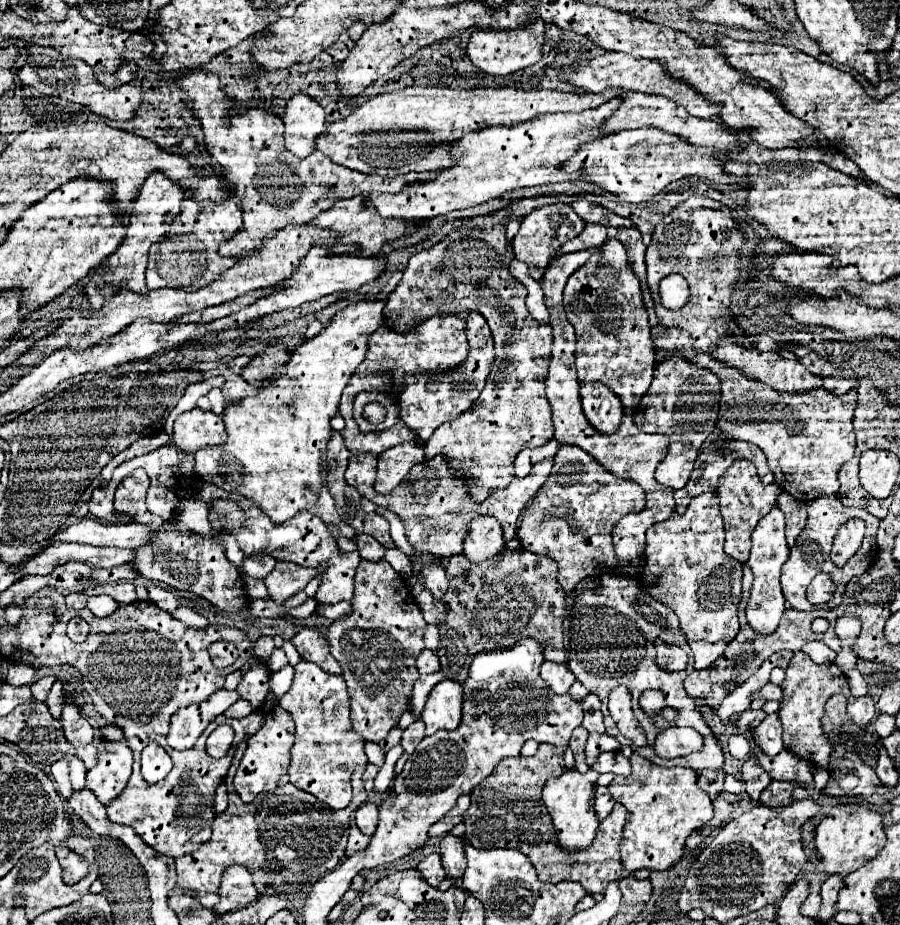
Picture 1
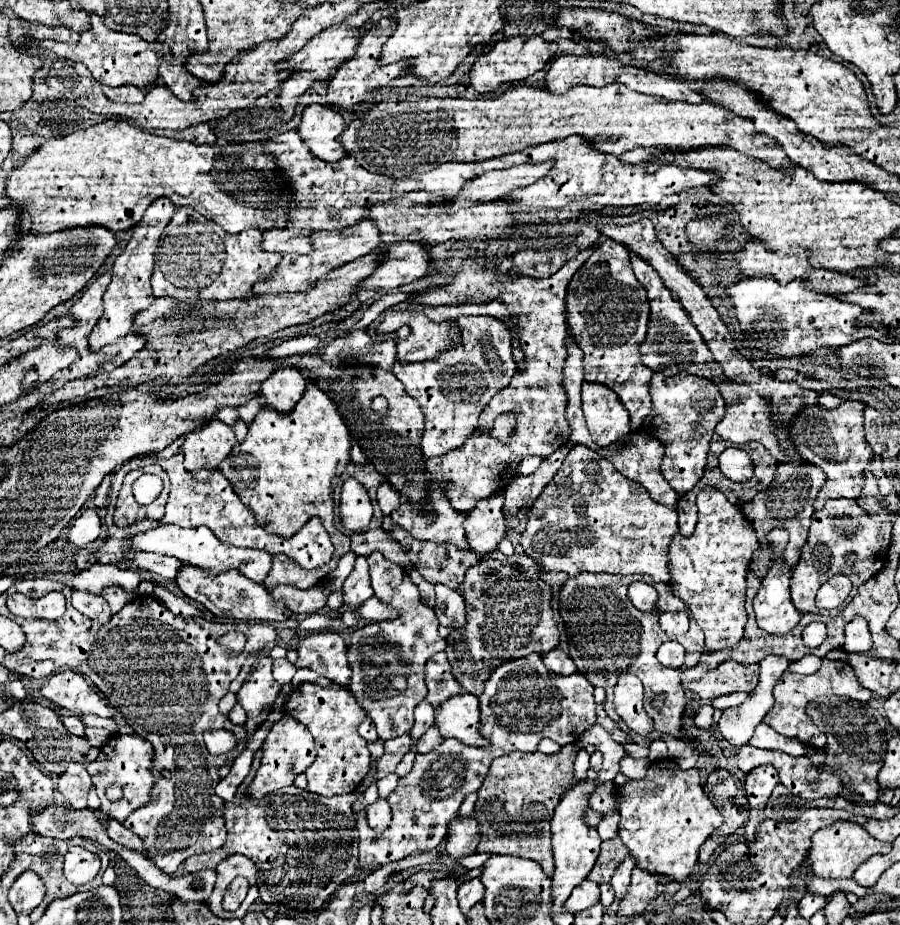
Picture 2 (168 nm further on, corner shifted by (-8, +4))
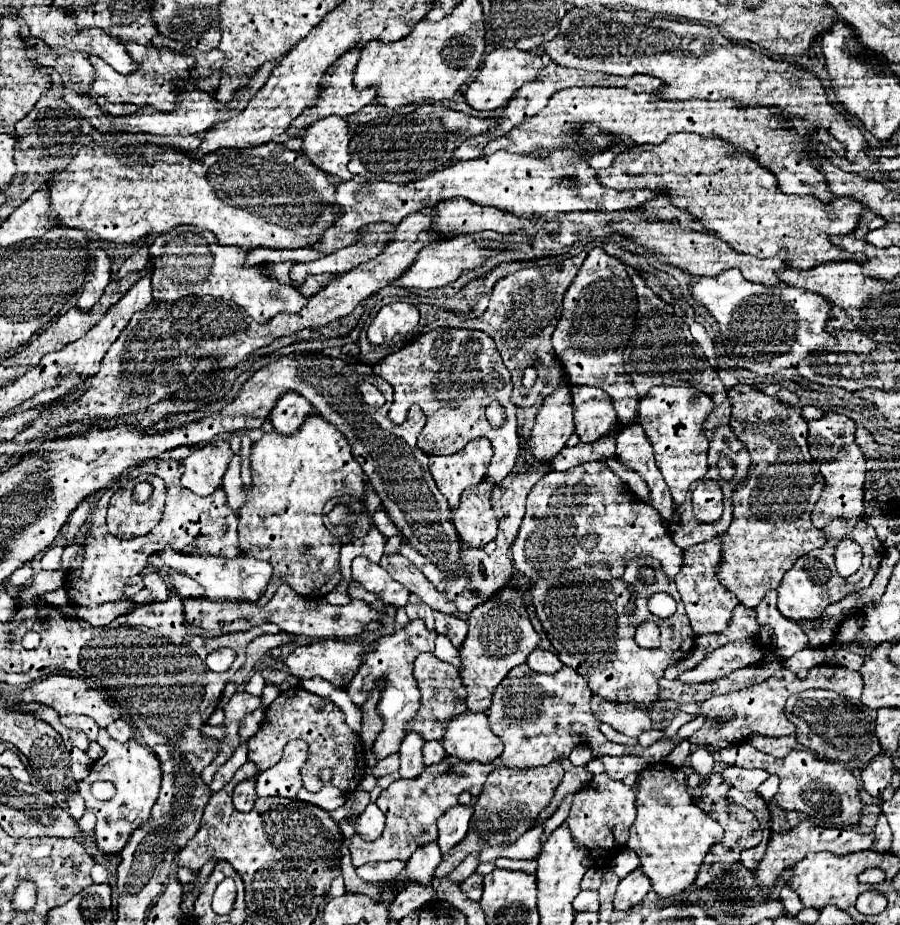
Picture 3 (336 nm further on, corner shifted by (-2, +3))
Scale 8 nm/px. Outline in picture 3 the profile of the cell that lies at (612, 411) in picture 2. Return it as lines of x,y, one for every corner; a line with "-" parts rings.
573,385
575,433
583,443
593,443
617,427
617,415
609,395
599,387

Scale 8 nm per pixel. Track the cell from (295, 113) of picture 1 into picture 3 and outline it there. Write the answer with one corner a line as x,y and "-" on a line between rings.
331,115
315,121
303,131
303,153
307,159
323,169
325,173
337,175
343,181
349,179
347,163
349,163
349,129
343,117

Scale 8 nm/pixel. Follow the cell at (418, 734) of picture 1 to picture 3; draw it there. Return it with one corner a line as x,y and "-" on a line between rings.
425,741
425,745
423,745
423,761
425,761
425,765
439,763
443,755
445,755
445,749
441,747
439,741

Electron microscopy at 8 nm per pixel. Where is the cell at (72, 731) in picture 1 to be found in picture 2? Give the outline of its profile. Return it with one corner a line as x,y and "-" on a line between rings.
87,728
87,741
91,746
101,748
103,747
109,738
111,733
102,728

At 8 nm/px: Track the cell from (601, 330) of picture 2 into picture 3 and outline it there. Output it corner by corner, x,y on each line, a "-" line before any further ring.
601,247
591,249
569,285
561,309
561,319
553,331
553,349
565,365
569,381
573,385
595,385
605,389
619,421
623,425
635,423
639,395
623,365
623,349
629,343
637,315
637,295
631,277
627,275
627,267
617,257
607,255

